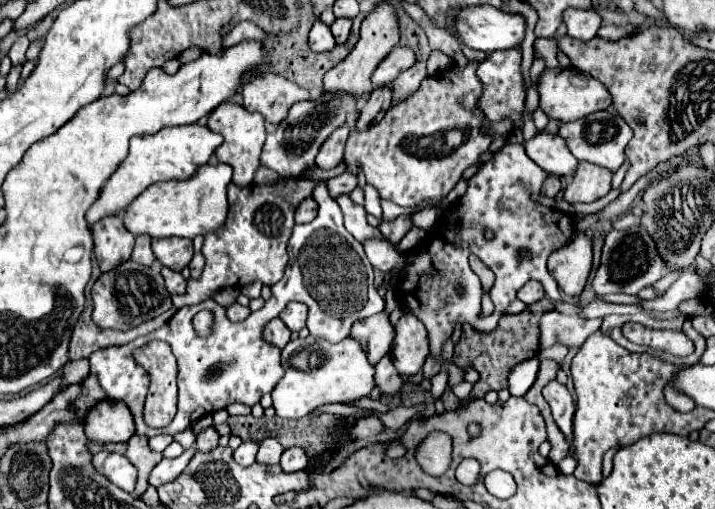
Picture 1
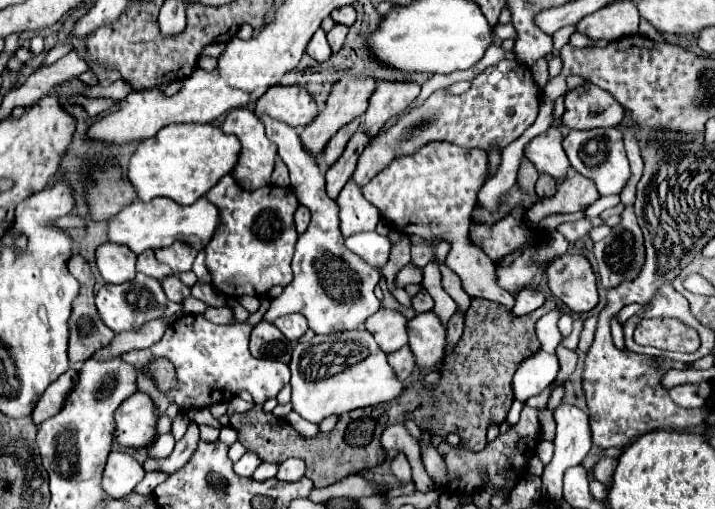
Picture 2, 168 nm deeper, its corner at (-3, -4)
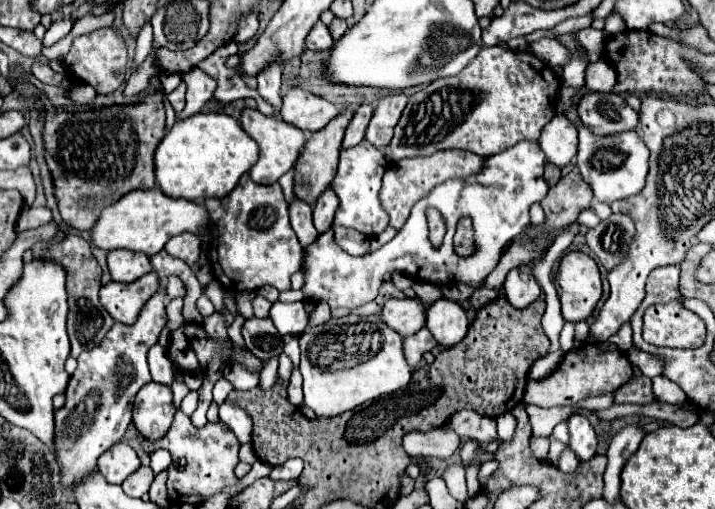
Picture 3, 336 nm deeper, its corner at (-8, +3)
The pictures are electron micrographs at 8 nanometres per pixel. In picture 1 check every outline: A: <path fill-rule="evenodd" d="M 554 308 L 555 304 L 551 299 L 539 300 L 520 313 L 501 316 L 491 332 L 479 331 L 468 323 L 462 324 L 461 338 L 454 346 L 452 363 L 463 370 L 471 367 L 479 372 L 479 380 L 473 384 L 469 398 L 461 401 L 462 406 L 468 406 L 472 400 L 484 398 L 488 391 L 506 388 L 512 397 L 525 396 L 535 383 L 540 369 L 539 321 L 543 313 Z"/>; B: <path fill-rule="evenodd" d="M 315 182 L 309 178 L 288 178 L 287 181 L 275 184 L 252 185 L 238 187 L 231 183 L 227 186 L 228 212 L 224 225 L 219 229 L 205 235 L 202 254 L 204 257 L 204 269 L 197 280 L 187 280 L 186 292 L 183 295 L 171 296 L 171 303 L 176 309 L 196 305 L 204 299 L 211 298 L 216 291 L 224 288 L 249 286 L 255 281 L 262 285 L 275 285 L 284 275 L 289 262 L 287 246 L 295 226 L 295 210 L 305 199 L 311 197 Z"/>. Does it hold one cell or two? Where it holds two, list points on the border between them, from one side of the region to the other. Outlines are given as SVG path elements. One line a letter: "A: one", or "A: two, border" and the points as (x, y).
A: two, border (537, 354), (518, 362), (510, 370), (507, 376), (508, 387)
B: one

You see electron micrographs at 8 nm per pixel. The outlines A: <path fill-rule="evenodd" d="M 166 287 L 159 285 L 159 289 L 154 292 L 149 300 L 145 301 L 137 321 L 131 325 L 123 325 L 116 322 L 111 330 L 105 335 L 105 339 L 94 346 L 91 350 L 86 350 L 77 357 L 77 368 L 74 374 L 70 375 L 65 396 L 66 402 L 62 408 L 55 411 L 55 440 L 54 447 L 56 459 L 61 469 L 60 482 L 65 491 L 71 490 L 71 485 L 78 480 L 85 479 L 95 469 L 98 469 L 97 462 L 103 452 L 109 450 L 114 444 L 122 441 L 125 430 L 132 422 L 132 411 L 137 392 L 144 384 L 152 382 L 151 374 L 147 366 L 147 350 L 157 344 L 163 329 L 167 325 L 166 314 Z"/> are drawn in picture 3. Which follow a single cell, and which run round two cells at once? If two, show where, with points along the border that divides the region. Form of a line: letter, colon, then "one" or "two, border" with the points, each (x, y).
A: one

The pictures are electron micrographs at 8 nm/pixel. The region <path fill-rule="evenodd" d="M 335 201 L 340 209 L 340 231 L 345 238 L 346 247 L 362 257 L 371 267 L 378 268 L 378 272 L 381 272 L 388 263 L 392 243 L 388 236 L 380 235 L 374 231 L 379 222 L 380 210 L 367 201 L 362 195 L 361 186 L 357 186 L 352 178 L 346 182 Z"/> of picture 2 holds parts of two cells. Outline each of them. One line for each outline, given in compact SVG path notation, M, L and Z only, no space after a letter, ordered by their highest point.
M352 178L346 182L335 201L340 209L340 231L344 238L374 231L380 210L367 201L362 195L361 186L357 186Z
M376 231L362 232L345 238L345 245L371 267L378 268L378 272L388 263L392 247L388 236L380 235Z

